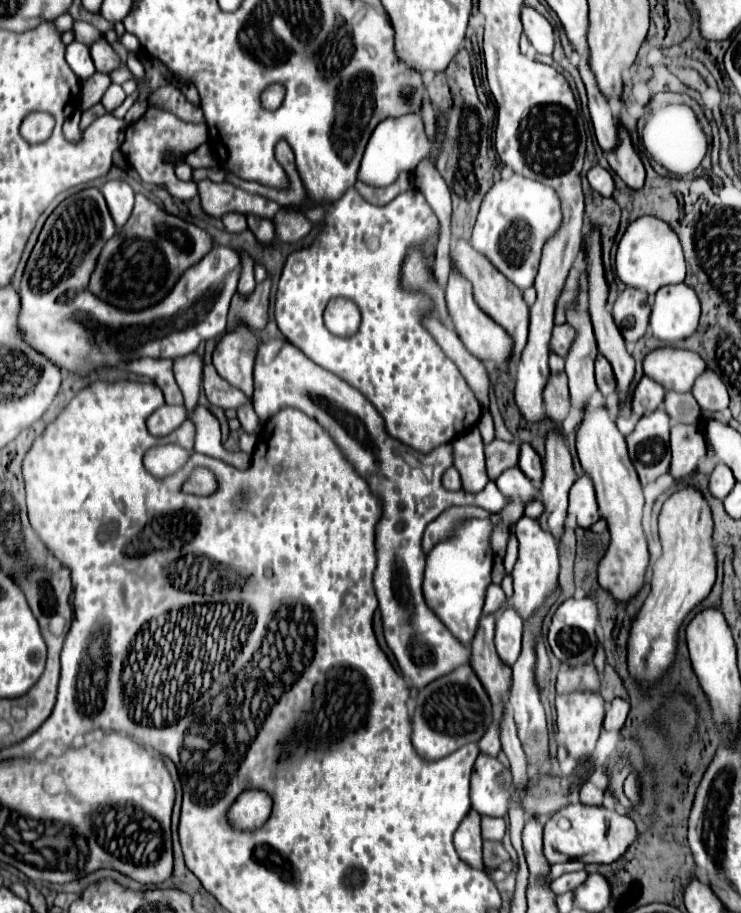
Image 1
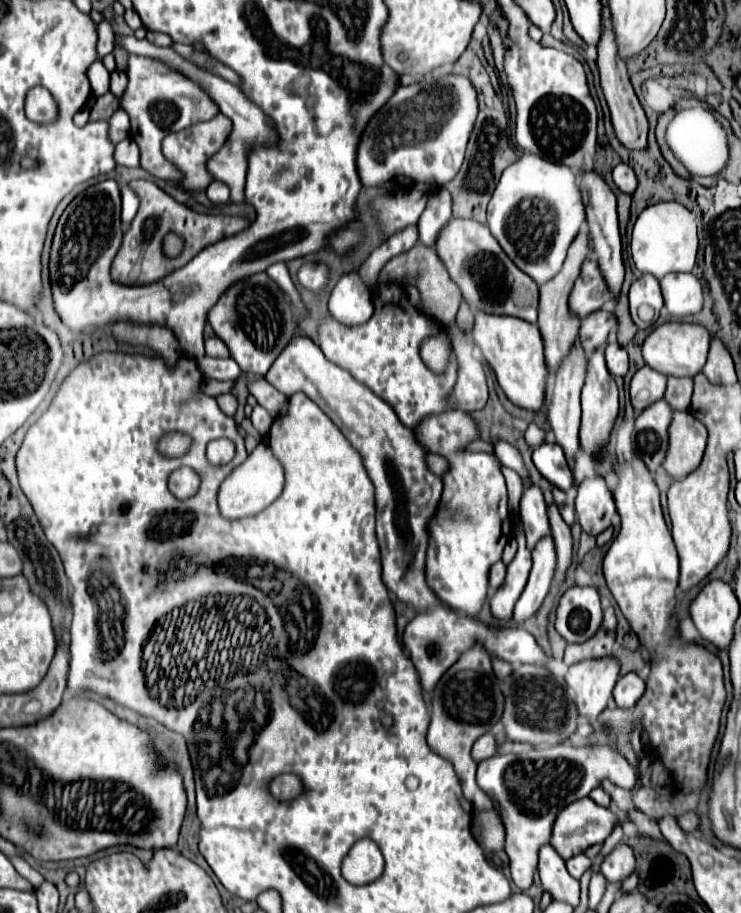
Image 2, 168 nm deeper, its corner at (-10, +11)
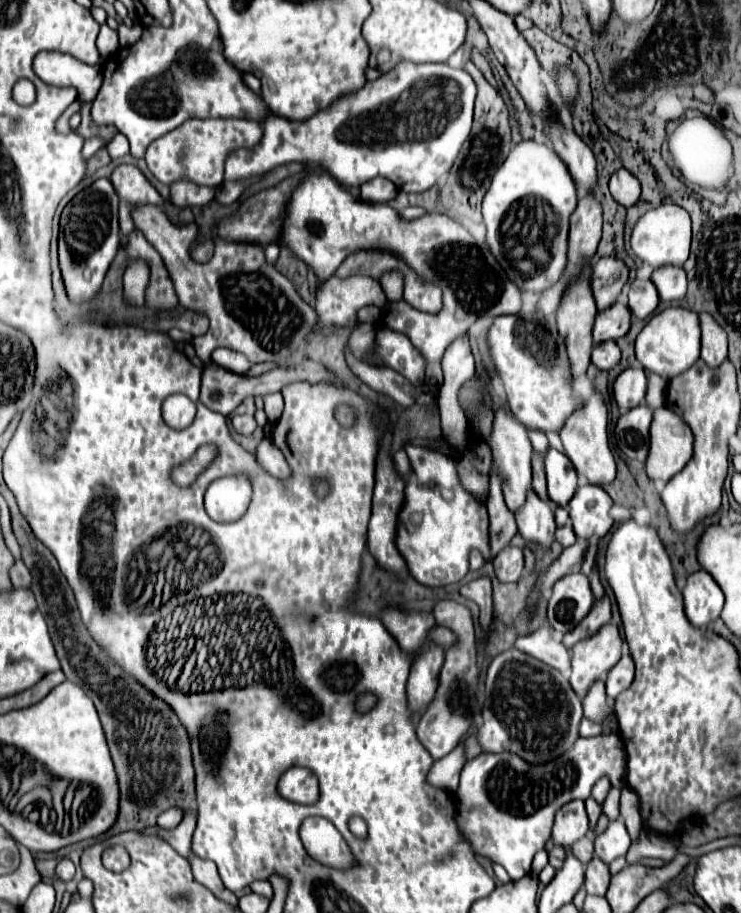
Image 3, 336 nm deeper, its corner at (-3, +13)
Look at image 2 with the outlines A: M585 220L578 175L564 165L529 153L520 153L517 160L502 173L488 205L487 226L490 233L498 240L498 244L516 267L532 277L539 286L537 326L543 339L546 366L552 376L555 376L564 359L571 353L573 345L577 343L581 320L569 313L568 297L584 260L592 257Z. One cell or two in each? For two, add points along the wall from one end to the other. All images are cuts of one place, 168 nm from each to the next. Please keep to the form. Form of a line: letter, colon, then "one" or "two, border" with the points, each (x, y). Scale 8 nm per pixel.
A: two, border (584, 221), (569, 244), (565, 258), (556, 274), (539, 286)

